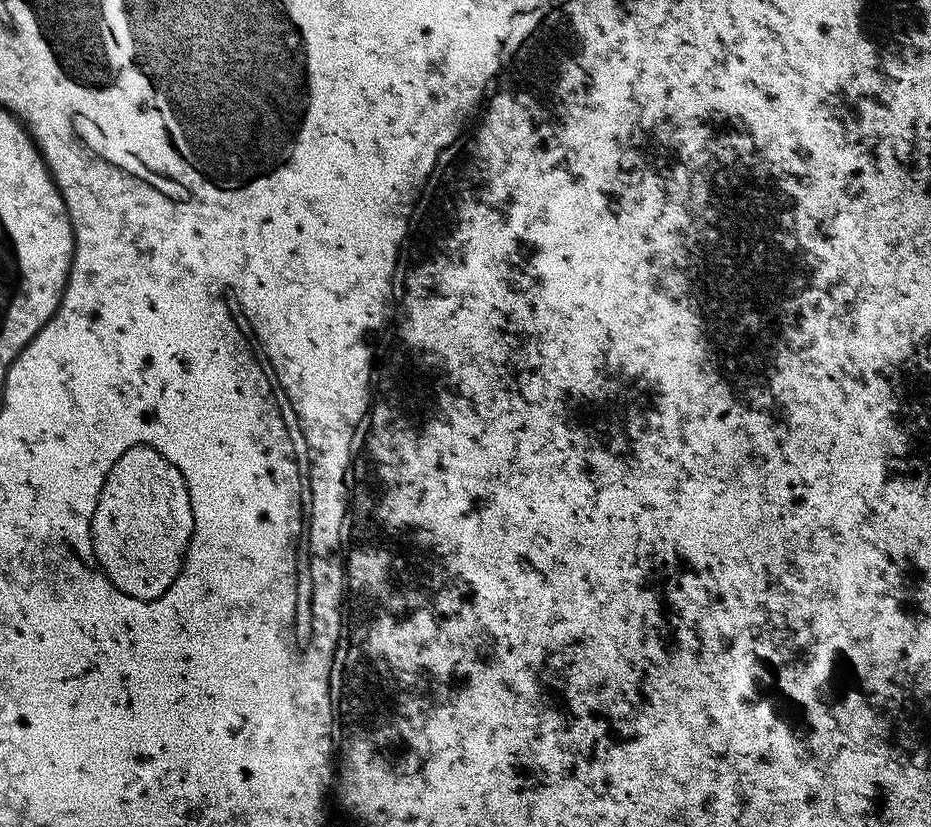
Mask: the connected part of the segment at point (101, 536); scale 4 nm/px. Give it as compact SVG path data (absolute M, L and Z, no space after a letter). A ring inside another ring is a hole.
M136 440L136 444L128 444L112 464L108 464L108 472L104 472L104 480L100 480L100 488L96 488L96 504L92 504L92 516L88 516L88 552L92 552L92 565L96 572L104 576L106 582L116 587L120 596L128 596L128 600L136 600L136 604L160 604L172 588L176 588L176 580L184 576L184 568L188 568L188 556L192 556L192 544L196 544L196 504L192 504L192 484L188 484L188 476L184 476L184 468L164 452L164 448L156 448L156 444L148 444L148 440Z

